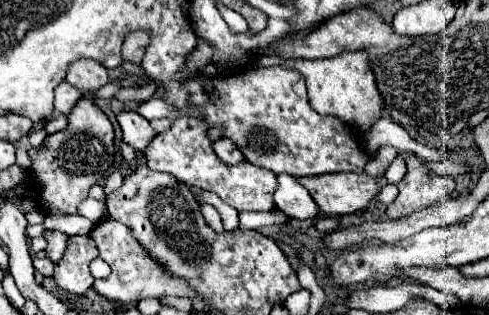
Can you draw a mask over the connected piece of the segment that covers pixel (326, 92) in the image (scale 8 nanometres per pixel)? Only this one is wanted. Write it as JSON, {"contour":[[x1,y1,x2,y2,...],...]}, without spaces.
{"contour":[[342,52,326,60,284,60,276,55,251,57,251,65,254,66,271,67,274,64,290,66,302,72,308,88,310,106,314,106,320,114,344,118,348,124,360,128,362,132,368,132,382,114,382,96,378,92,376,76,370,68,370,58,366,56,366,52]]}

